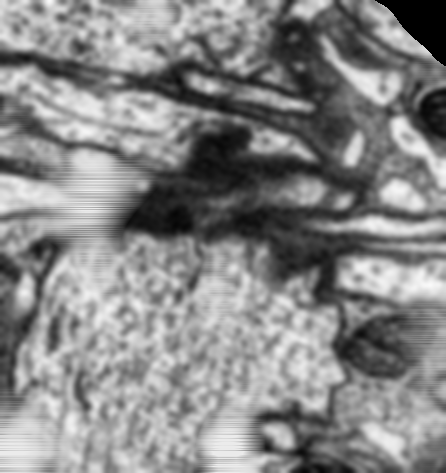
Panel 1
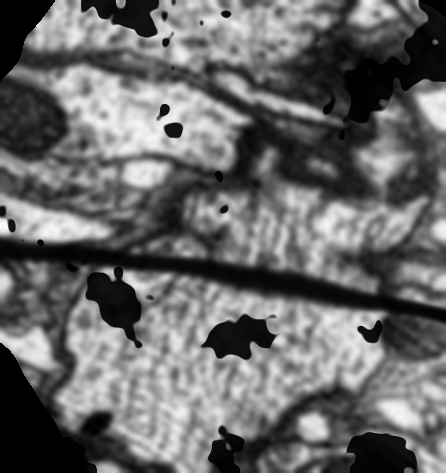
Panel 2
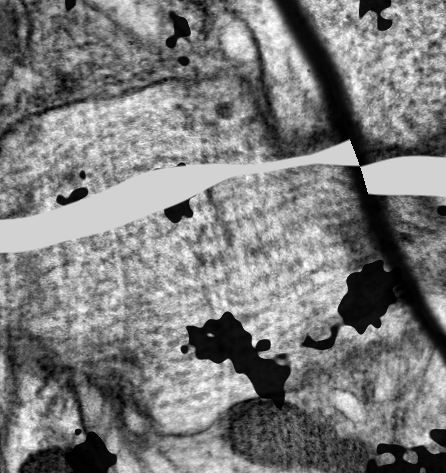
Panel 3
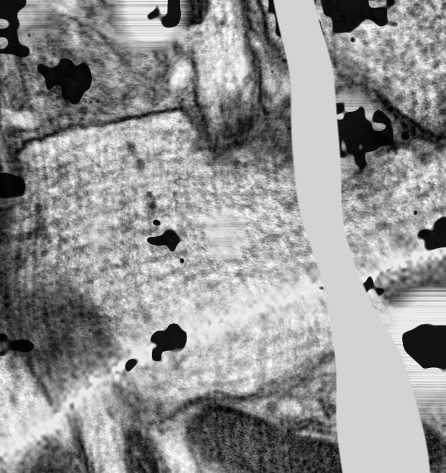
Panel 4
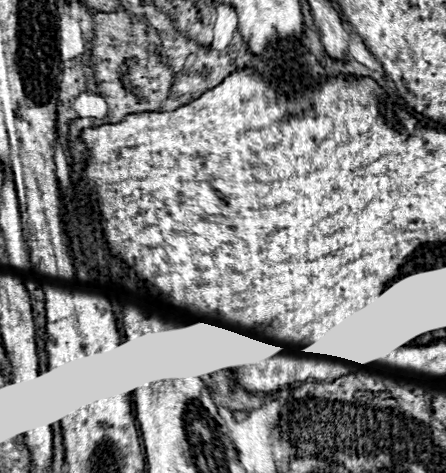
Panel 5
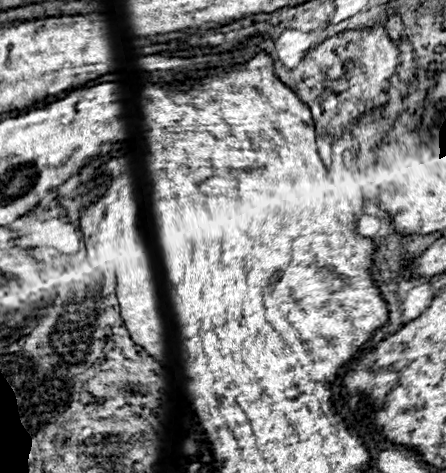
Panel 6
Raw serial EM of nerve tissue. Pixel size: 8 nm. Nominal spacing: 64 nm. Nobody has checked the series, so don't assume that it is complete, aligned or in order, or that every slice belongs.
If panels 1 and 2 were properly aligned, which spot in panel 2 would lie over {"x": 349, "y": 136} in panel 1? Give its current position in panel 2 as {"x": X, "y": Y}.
{"x": 403, "y": 167}

